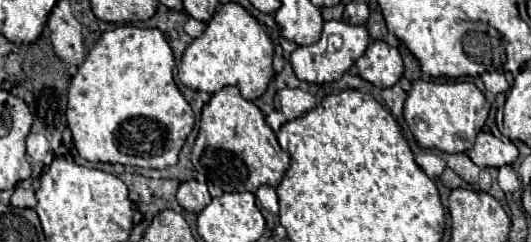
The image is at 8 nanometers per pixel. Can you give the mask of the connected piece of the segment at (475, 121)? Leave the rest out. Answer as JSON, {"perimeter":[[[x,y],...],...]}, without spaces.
{"perimeter":[[[417,79],[405,101],[405,121],[411,129],[411,133],[415,135],[417,145],[423,149],[439,149],[443,153],[469,151],[475,143],[475,135],[485,125],[487,115],[489,115],[489,107],[487,107],[485,95],[471,81],[423,81],[423,79]]]}

